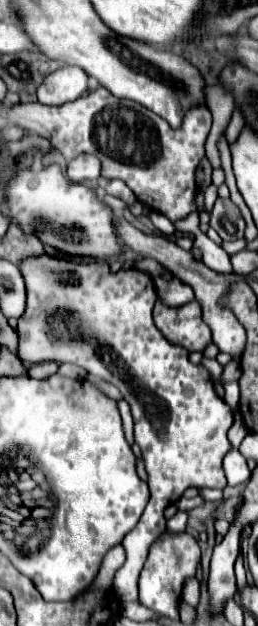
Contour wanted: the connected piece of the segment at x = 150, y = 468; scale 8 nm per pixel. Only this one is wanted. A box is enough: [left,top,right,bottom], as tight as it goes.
[17,254,233,550]

